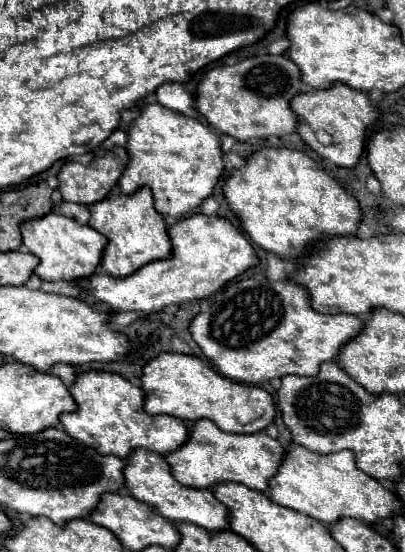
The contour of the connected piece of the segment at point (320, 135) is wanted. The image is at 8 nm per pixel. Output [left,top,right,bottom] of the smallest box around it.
[292,84,378,168]

